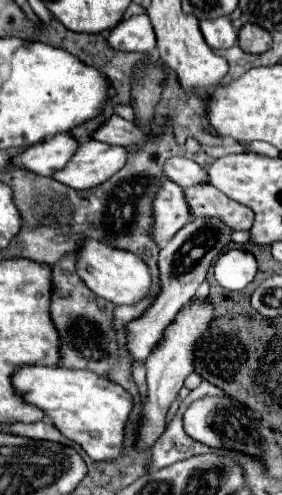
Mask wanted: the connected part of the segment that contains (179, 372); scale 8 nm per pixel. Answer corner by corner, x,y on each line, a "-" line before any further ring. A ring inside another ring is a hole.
196,297
188,305
180,309
180,313
174,317
174,321
166,327
162,333
162,339
154,345
152,353
146,359
146,369
148,369
148,405
144,407
142,415
142,425
140,425
140,449
152,447
156,439
164,433
166,429
166,411
178,391
184,385
184,379
194,371
194,351
196,343
208,333
208,327
212,327
216,315
214,315
214,305
210,303
208,297

